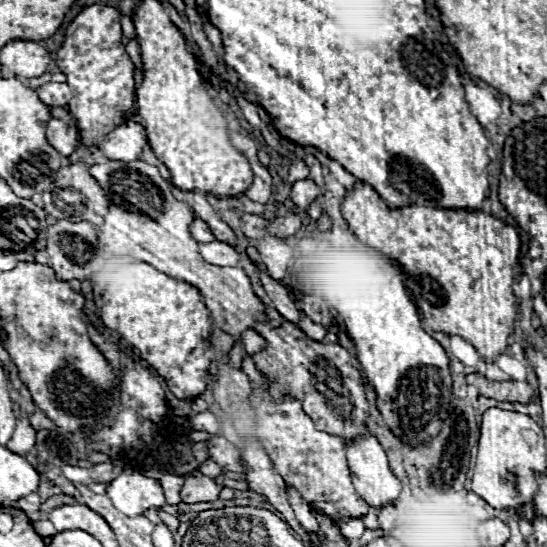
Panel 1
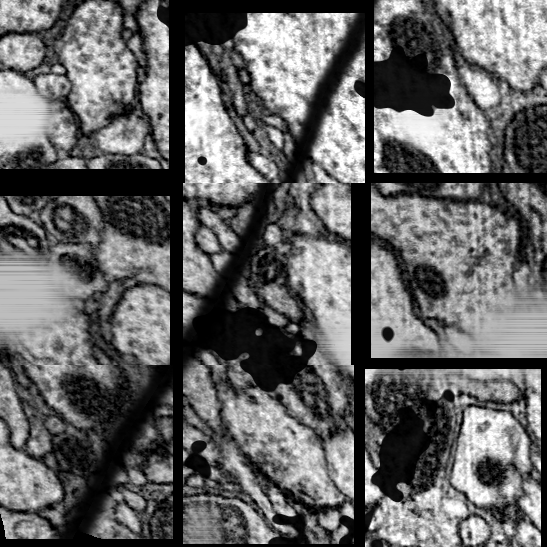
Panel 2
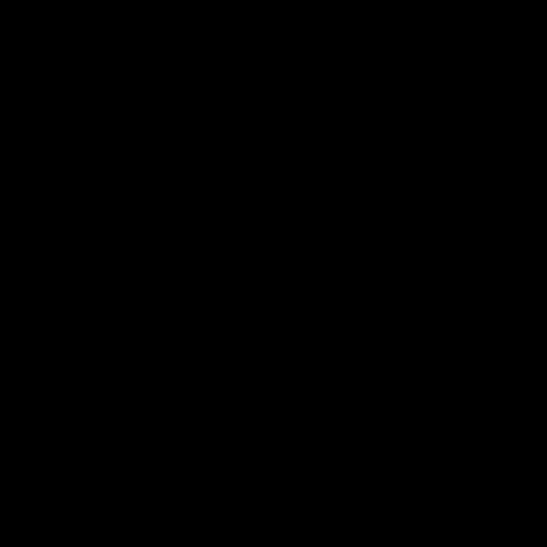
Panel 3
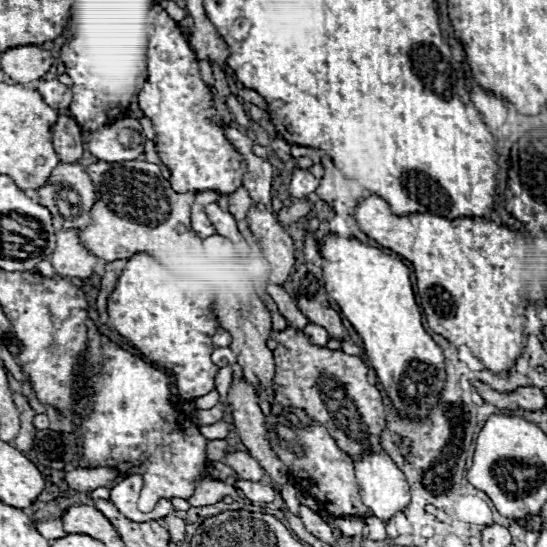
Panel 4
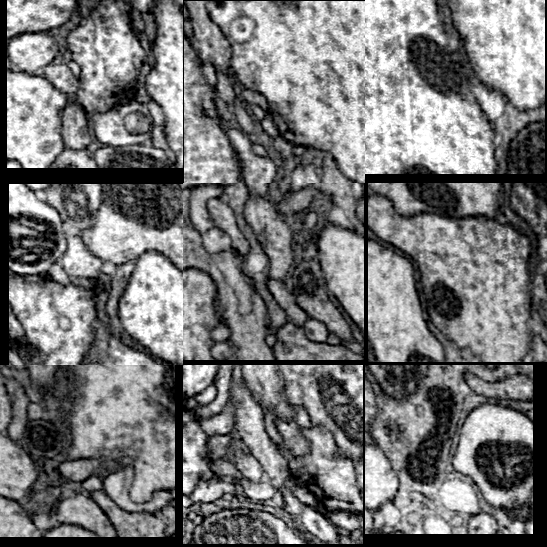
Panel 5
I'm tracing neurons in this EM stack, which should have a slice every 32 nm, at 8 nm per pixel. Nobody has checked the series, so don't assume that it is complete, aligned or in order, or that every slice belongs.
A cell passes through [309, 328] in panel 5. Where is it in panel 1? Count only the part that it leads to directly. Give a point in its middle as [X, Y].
[315, 332]

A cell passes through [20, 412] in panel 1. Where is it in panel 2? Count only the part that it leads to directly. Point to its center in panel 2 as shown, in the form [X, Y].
[41, 443]

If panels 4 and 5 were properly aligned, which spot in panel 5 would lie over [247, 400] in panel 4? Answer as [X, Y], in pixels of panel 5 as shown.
[245, 396]

